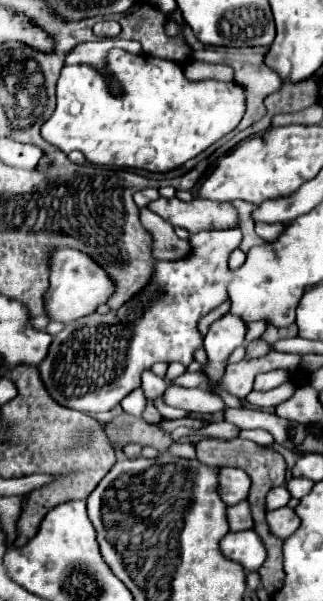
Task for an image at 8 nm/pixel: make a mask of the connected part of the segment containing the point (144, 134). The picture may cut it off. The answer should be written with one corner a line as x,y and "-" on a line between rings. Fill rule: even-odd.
120,49
110,51
108,65
126,91
122,97
112,95
106,77
92,67
66,65
56,85
56,111
42,125
48,143
64,153
78,149
94,165
172,171
236,129
246,113
246,89
236,83
186,81
172,61
134,57

